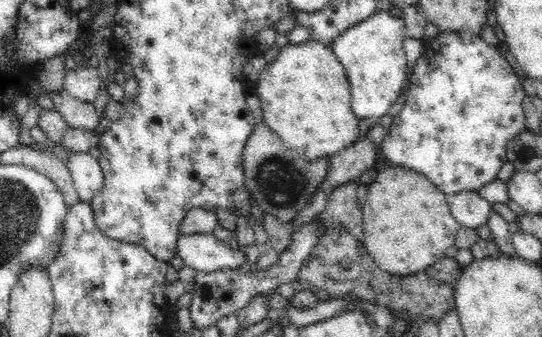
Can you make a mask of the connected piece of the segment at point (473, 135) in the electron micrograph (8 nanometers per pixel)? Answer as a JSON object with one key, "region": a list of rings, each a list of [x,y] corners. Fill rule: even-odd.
{"region":[[[469,29],[441,31],[435,38],[421,40],[422,55],[413,66],[405,104],[393,117],[390,131],[379,143],[380,156],[390,166],[418,172],[447,195],[479,193],[485,184],[497,179],[499,169],[508,162],[506,142],[526,128],[522,107],[526,90],[505,56],[497,47],[487,45],[481,34]]]}

